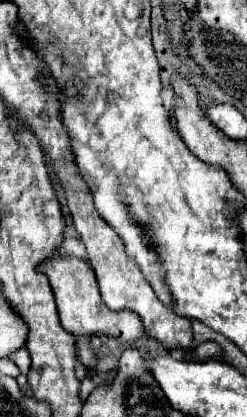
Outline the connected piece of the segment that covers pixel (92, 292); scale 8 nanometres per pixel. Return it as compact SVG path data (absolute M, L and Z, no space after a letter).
M49 258L47 262L41 264L39 268L47 278L49 284L53 288L55 294L55 302L57 302L57 310L59 310L59 320L61 326L75 334L75 336L89 336L89 334L105 334L111 338L117 338L121 342L137 342L145 336L145 326L143 320L133 314L133 312L113 312L105 306L105 302L101 300L99 288L95 284L95 274L93 268L79 260L79 258Z

